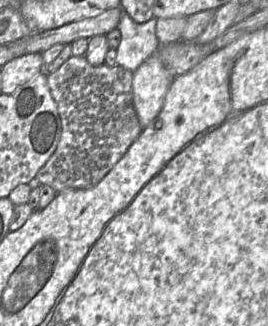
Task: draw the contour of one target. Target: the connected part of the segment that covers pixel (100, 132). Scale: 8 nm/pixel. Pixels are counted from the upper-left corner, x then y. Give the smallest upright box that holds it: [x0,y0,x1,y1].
[35,56,142,192]

